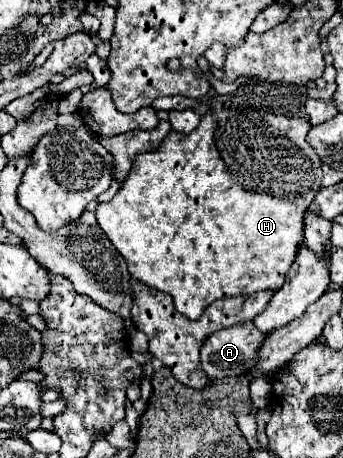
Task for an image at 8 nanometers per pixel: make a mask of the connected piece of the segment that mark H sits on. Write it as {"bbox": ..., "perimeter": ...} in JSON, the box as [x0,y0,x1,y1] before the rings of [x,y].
{"bbox":[96,82,322,320],"perimeter":[[[258,82],[258,90],[244,92],[244,104],[242,102],[236,104],[236,114],[224,112],[222,120],[218,120],[216,116],[204,116],[198,128],[192,130],[190,134],[184,136],[178,132],[170,132],[158,150],[138,154],[128,178],[124,180],[122,188],[116,192],[112,202],[98,204],[96,208],[96,220],[100,228],[106,232],[108,240],[114,244],[114,248],[124,256],[130,276],[146,286],[170,294],[176,310],[188,316],[190,320],[196,320],[204,312],[204,308],[210,306],[214,300],[240,296],[240,294],[254,294],[258,290],[274,290],[274,292],[280,290],[284,276],[296,258],[298,246],[304,240],[304,212],[320,192],[322,168],[320,168],[320,158],[306,142],[306,134],[312,128],[312,124],[304,116],[290,114],[290,98],[292,98],[292,84]]]}

